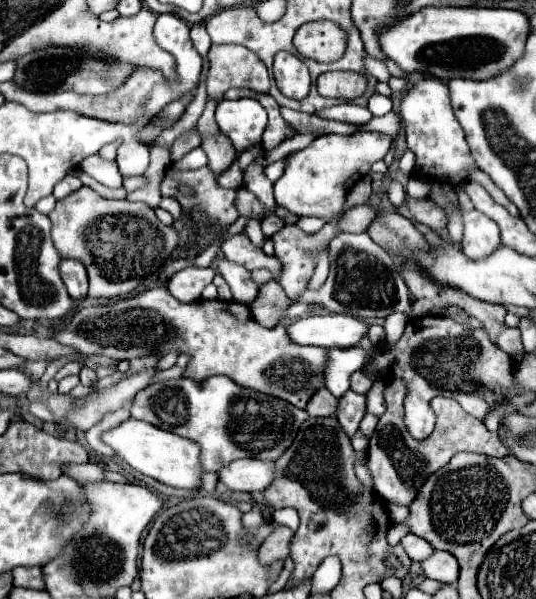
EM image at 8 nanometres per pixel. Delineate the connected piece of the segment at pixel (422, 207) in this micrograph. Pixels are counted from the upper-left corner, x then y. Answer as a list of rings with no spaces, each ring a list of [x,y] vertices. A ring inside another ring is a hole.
[[[407,197],[405,203],[407,203],[411,215],[413,215],[419,223],[423,223],[423,225],[427,225],[427,227],[431,227],[431,229],[443,229],[443,227],[447,225],[445,213],[443,213],[441,209],[437,209],[437,207],[433,205],[433,201]]]

